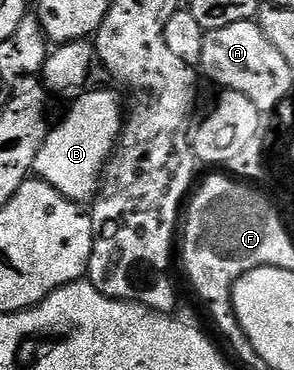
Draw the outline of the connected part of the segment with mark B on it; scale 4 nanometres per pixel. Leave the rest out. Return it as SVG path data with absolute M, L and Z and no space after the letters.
M86 90L68 104L65 120L50 130L33 166L36 178L45 180L59 194L79 204L84 204L85 199L92 200L98 194L105 165L121 138L123 126L123 107L118 96L112 90L93 90Z

